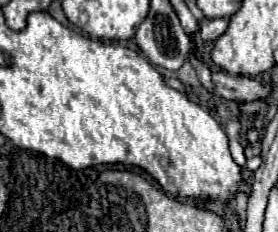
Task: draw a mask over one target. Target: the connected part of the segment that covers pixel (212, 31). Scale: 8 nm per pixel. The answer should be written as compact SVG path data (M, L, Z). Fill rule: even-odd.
M204 19L200 23L200 37L204 41L216 41L228 29L228 19Z

